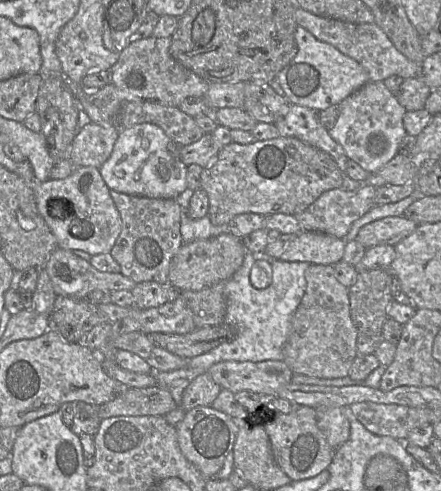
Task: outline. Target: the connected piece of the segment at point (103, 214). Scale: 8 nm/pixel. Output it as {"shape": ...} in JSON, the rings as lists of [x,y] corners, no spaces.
{"shape":[[[77,167],[66,178],[34,182],[33,189],[37,209],[59,248],[82,250],[91,256],[110,253],[121,231],[121,217],[98,168]]]}

